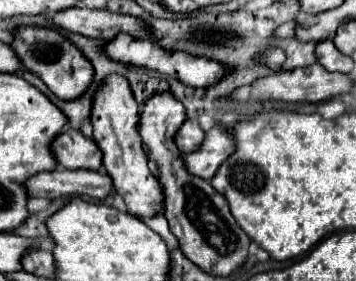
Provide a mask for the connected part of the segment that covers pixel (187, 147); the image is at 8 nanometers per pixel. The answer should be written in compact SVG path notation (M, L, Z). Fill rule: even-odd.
M184 120L184 124L180 126L178 134L176 134L176 146L182 154L194 152L204 140L204 130L198 126L196 120Z

